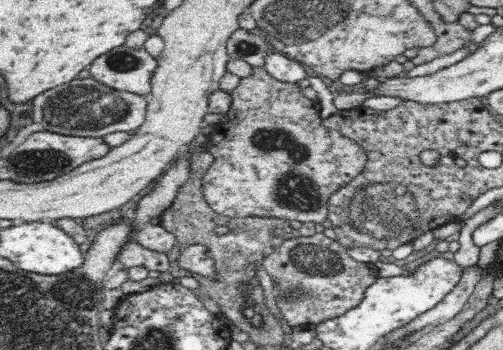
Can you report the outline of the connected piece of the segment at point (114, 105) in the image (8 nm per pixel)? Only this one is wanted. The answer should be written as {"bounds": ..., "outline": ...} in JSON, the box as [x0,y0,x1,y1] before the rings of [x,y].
{"bounds":[32,76,147,137],"outline":[[[92,76],[84,79],[76,77],[36,97],[32,117],[44,131],[78,137],[104,137],[109,133],[137,130],[144,123],[147,105],[145,96],[118,91]]]}

